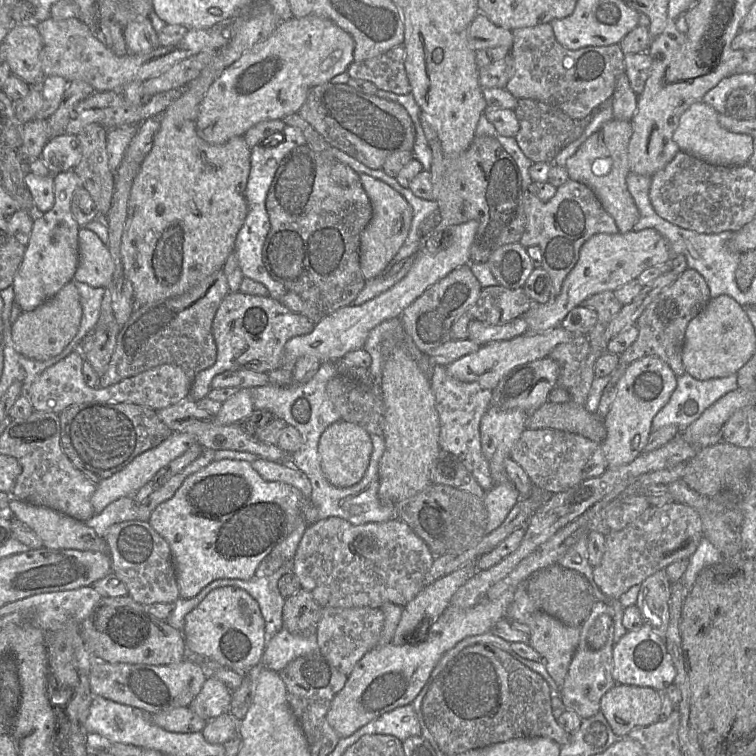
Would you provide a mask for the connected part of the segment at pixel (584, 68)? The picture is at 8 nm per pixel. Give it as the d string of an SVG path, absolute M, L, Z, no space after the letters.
M550 23L517 28L512 31L513 45L510 55L514 61L514 74L505 89L517 99L529 98L558 107L574 121L583 120L610 100L619 75L625 72L624 54L618 44L589 46L578 50L564 48L555 38Z

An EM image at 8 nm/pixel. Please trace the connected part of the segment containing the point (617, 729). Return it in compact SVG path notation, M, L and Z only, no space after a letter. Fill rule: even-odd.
M615 684L600 700L600 712L604 715L612 731L622 738L636 727L643 727L659 721L661 698L651 687Z

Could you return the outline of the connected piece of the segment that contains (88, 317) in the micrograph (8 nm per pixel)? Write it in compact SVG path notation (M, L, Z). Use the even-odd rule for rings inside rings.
M74 279L70 282L73 282L78 290L82 307L82 318L76 336L62 351L60 361L73 351L81 349L81 343L91 333L99 319L101 302L105 292L105 288L102 287L94 288Z

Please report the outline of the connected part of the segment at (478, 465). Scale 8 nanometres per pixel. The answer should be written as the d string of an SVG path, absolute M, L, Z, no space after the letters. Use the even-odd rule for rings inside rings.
M434 364L430 375L431 388L439 415L439 445L455 455L473 475L485 492L493 488L488 461L481 450L480 420L490 406L491 391L477 382L462 382L451 377L446 366Z

